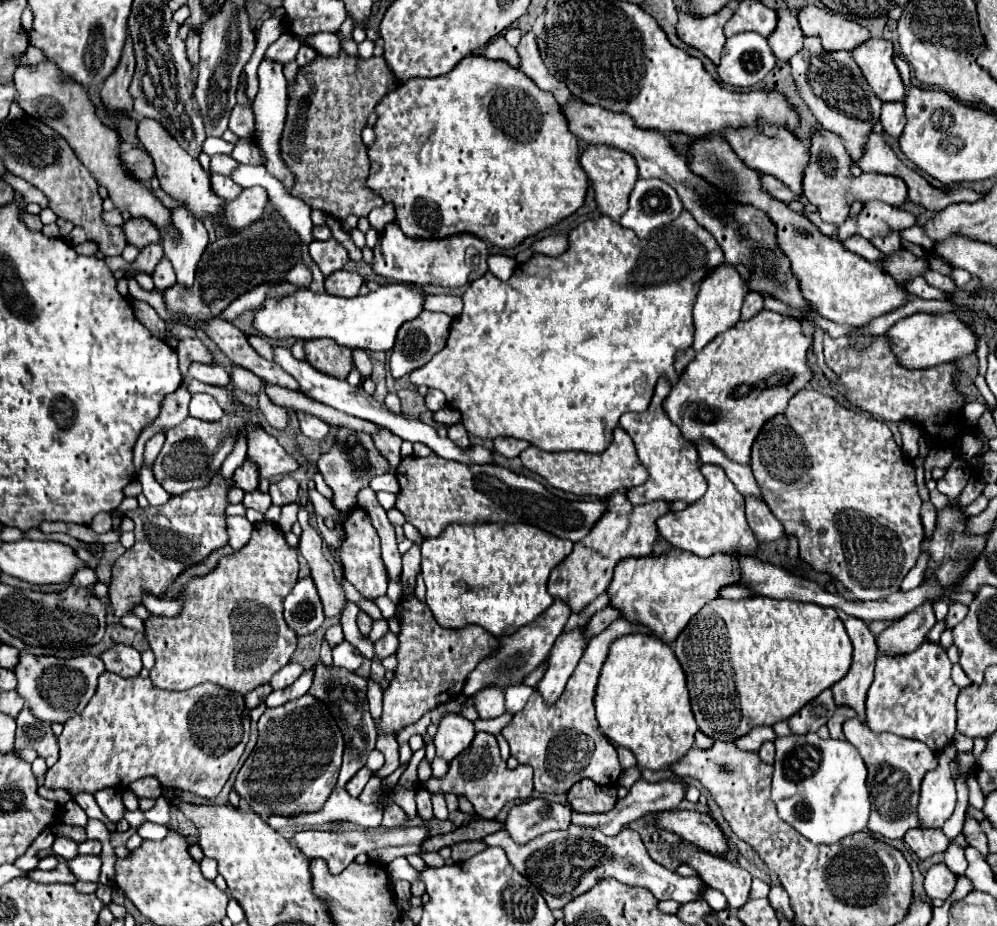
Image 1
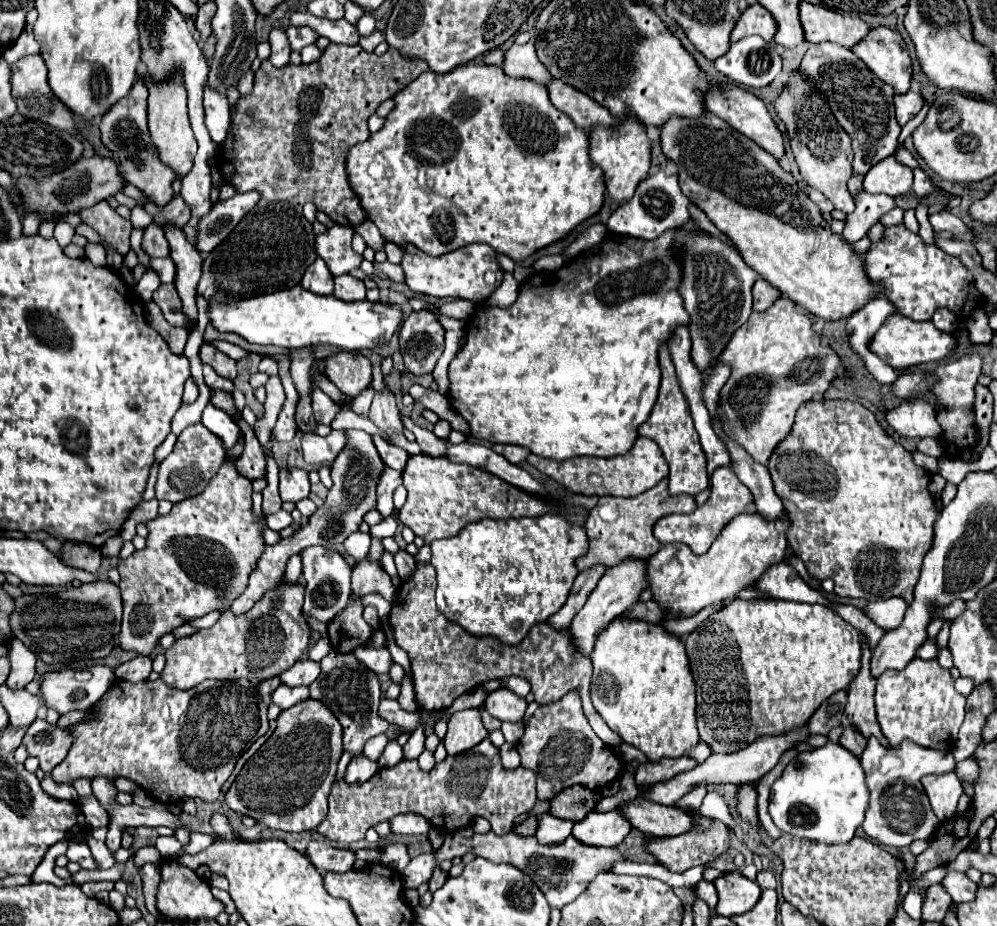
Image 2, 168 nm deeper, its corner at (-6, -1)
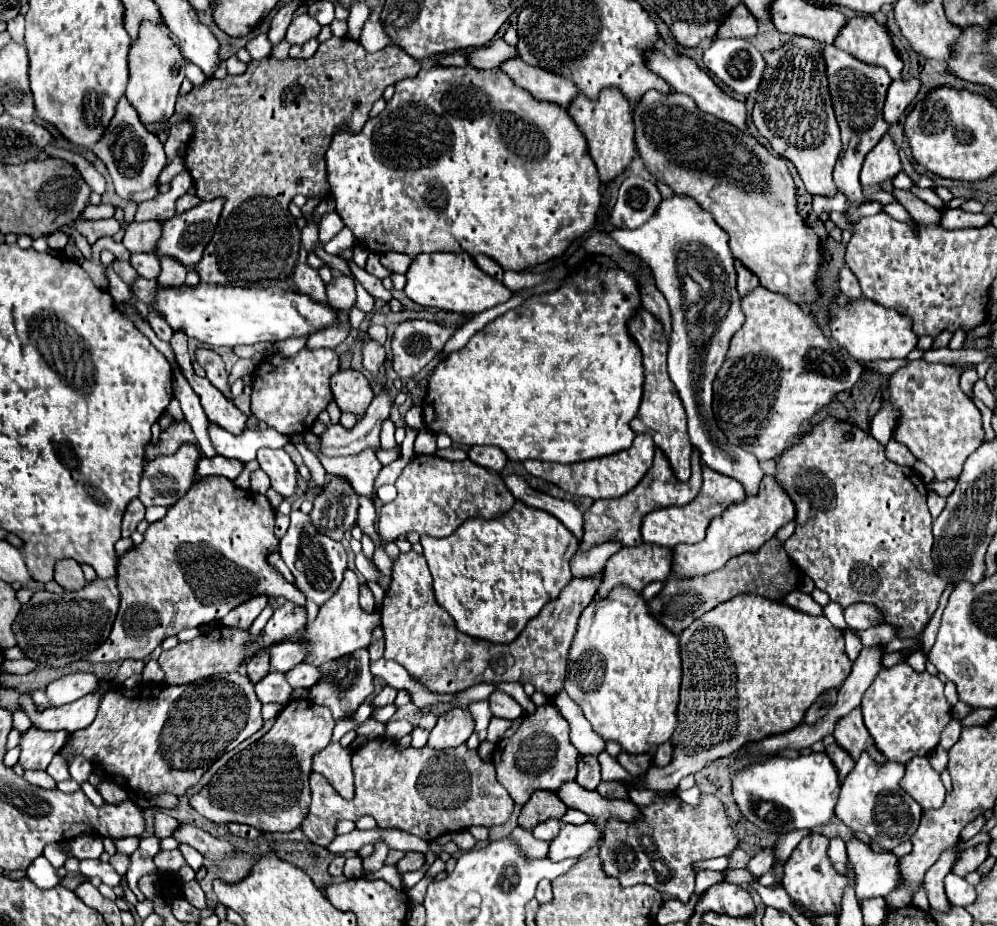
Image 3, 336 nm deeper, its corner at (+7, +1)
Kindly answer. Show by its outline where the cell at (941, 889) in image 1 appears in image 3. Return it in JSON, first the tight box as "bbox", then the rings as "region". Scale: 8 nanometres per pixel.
{"bbox":[945,873,977,907],"region":[[[949,873],[945,877],[945,893],[947,893],[949,903],[955,907],[967,907],[977,899],[975,887],[953,873]]]}

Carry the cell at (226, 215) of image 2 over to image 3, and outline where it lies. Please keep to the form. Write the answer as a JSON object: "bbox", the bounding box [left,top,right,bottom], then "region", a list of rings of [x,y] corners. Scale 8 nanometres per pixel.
{"bbox":[155,199,221,267],"region":[[[213,199],[213,201],[203,201],[201,205],[175,215],[173,219],[163,223],[163,237],[161,243],[157,243],[155,247],[155,255],[169,255],[171,259],[177,259],[181,265],[185,267],[195,267],[201,261],[203,249],[207,247],[209,239],[213,237],[213,231],[217,227],[219,215],[221,215],[221,199]]]}

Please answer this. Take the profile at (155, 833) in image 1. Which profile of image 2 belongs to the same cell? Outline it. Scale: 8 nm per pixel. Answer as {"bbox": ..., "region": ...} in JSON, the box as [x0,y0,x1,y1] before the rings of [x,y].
{"bbox":[156,837,182,859],"region":[[[158,837],[156,839],[156,849],[168,859],[168,857],[174,857],[180,849],[182,849],[182,843],[176,839],[176,837]]]}

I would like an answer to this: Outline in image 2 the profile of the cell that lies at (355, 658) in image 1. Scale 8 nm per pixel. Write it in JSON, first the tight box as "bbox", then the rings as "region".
{"bbox":[352,645,392,673],"region":[[[366,645],[362,649],[354,649],[352,655],[358,657],[358,661],[362,661],[374,673],[388,673],[388,667],[392,663],[392,657],[386,651],[386,647],[384,649],[372,649]]]}

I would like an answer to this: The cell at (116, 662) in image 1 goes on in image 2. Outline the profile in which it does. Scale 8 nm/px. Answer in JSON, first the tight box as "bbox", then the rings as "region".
{"bbox":[114,655,152,683],"region":[[[138,655],[138,657],[134,657],[134,659],[122,663],[114,669],[116,679],[124,679],[124,681],[130,681],[130,683],[146,681],[150,671],[152,671],[152,659],[146,657],[146,655]]]}

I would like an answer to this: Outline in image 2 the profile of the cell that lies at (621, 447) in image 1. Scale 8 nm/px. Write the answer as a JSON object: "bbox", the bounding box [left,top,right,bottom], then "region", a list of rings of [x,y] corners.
{"bbox":[528,437,668,497],"region":[[[638,437],[628,453],[616,455],[616,457],[574,457],[566,461],[554,461],[554,459],[544,459],[530,453],[528,463],[532,463],[538,471],[556,479],[566,489],[582,495],[634,497],[654,487],[658,481],[662,481],[668,475],[668,465],[662,459],[658,445],[648,437]]]}

